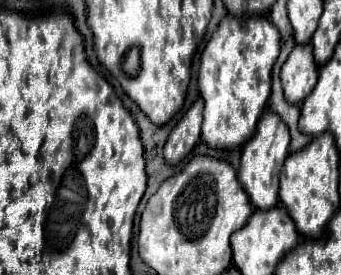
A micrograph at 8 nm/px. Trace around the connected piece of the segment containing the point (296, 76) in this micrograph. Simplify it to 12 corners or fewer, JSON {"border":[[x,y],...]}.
{"border":[[311,44],[295,46],[281,68],[287,102],[303,104],[319,68]]}

